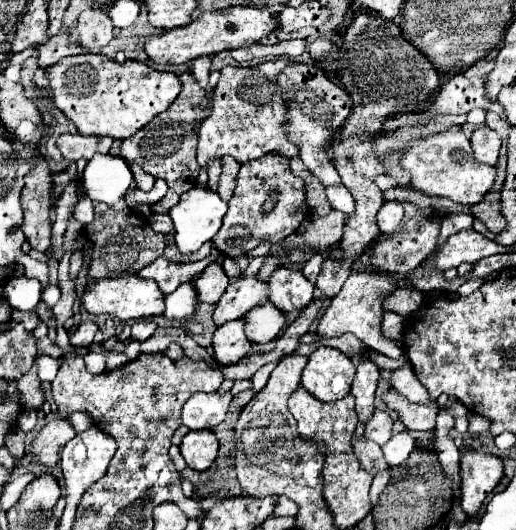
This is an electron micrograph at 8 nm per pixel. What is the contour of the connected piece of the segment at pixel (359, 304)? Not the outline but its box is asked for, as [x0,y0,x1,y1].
[318,270,408,358]

